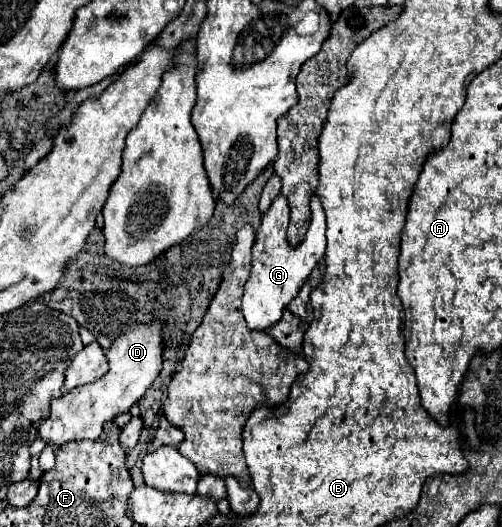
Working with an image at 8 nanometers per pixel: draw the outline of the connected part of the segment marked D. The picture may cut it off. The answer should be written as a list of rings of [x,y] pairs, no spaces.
[[[161,322],[139,324],[119,336],[107,352],[109,372],[101,380],[79,386],[59,398],[51,398],[51,414],[37,424],[39,438],[53,450],[59,450],[63,444],[69,444],[73,440],[97,438],[103,432],[103,424],[111,422],[117,414],[129,412],[129,408],[141,400],[145,390],[159,376],[161,352]]]

